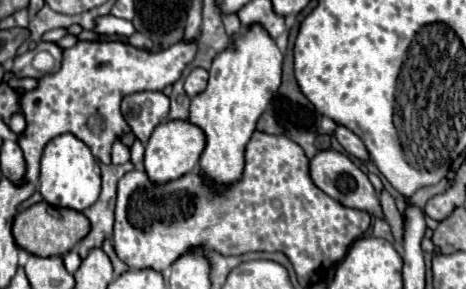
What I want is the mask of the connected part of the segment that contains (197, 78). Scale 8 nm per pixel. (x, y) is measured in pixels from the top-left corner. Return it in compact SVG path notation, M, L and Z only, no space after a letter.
M194 68L188 76L186 76L186 82L184 82L184 90L190 98L194 98L196 94L204 92L206 88L206 82L208 82L208 72L204 68Z

